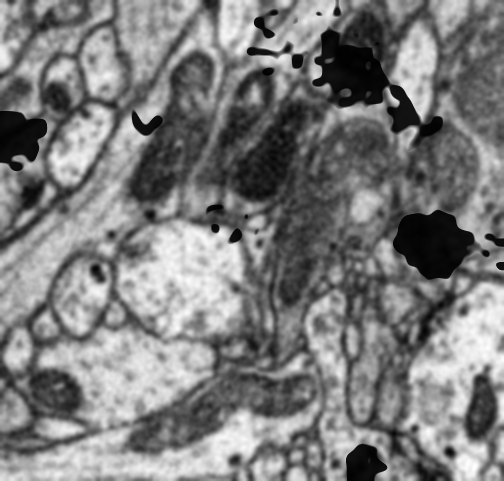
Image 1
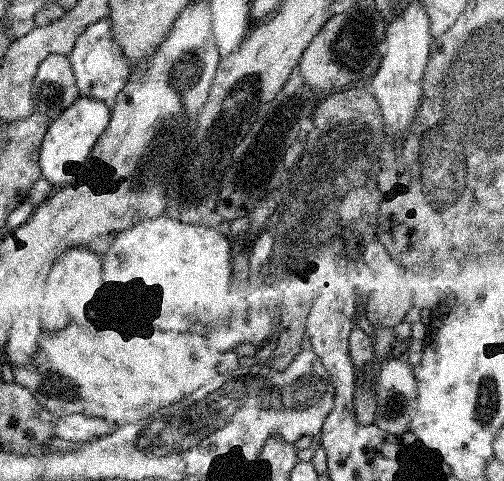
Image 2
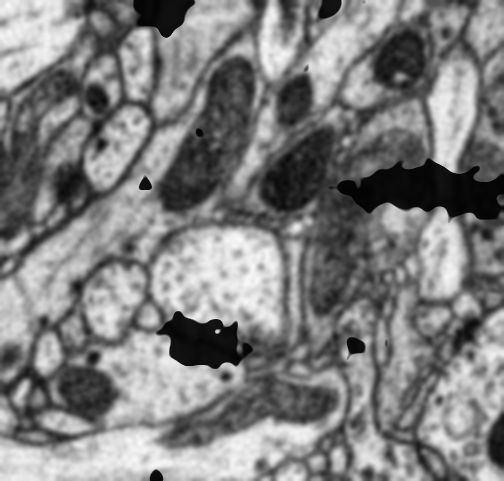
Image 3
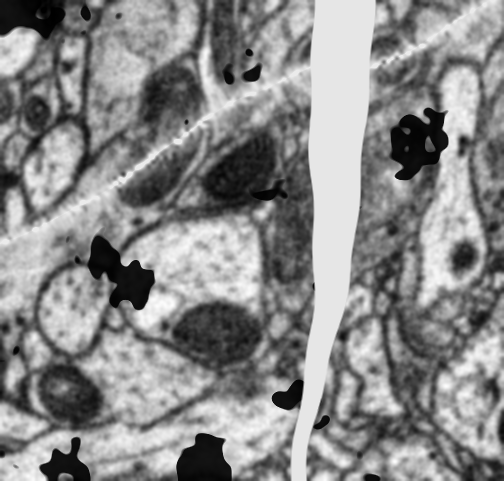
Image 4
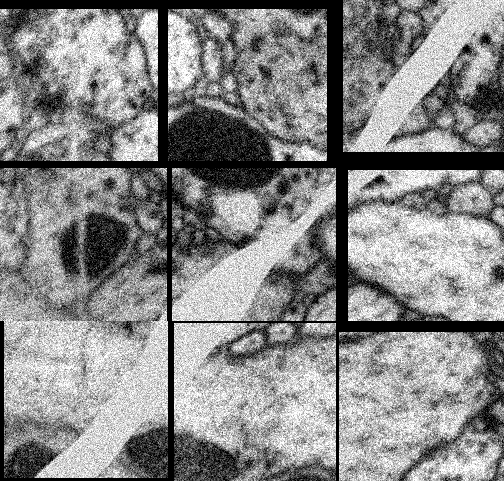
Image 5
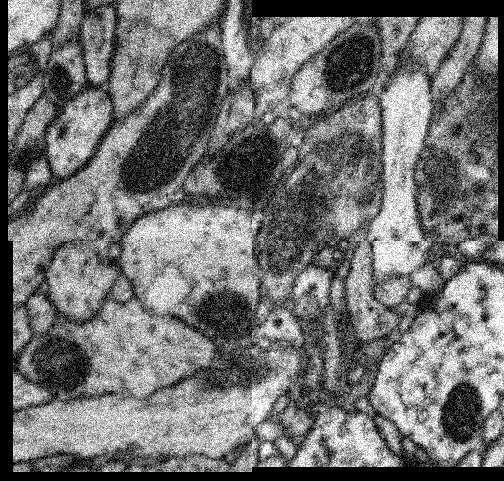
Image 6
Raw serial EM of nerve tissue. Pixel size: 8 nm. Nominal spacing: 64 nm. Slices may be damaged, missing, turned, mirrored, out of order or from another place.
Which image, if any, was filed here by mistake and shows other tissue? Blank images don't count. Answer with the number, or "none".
5

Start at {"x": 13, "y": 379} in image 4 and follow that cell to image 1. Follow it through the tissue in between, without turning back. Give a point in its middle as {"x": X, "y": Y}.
{"x": 19, "y": 350}

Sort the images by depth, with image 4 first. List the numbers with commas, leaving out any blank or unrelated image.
4, 6, 3, 1, 2

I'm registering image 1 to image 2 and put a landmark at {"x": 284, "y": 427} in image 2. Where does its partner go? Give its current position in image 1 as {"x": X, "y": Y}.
{"x": 276, "y": 428}

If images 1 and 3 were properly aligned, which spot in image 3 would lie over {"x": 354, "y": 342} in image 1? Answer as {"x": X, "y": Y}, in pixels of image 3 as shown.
{"x": 381, "y": 352}

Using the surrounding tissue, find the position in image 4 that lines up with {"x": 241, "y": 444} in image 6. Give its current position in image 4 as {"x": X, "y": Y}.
{"x": 252, "y": 462}

